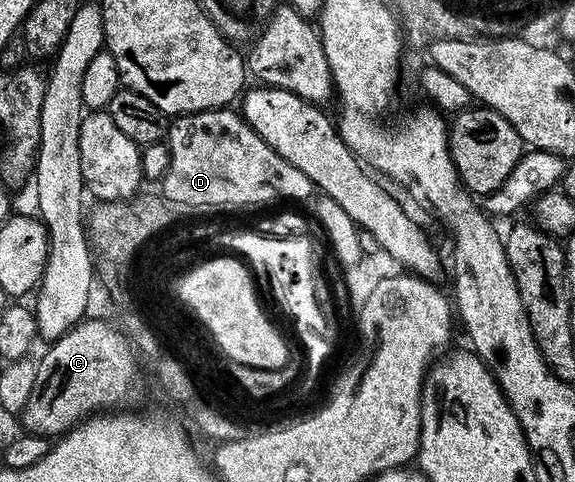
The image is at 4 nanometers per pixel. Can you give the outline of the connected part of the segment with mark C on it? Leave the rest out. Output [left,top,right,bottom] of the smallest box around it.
[20,318,140,438]

